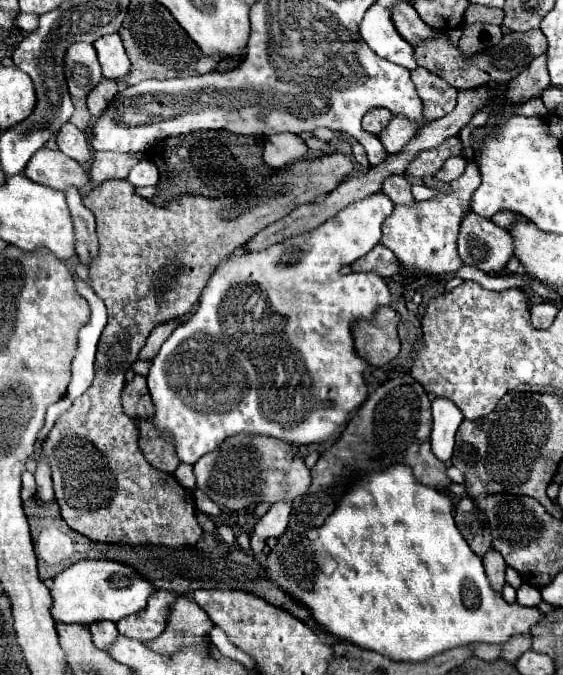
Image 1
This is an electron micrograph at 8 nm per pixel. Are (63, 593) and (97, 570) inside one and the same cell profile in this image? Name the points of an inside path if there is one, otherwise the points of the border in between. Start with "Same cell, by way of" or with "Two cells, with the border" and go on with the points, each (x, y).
Same cell, by way of (80, 579)

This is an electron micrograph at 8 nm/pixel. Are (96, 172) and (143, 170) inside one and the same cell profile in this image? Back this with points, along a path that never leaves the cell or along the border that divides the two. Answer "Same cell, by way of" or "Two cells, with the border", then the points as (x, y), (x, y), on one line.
Two cells, with the border (127, 179), (128, 175), (130, 174), (130, 171), (132, 170), (132, 167), (136, 165), (136, 163), (139, 160)

